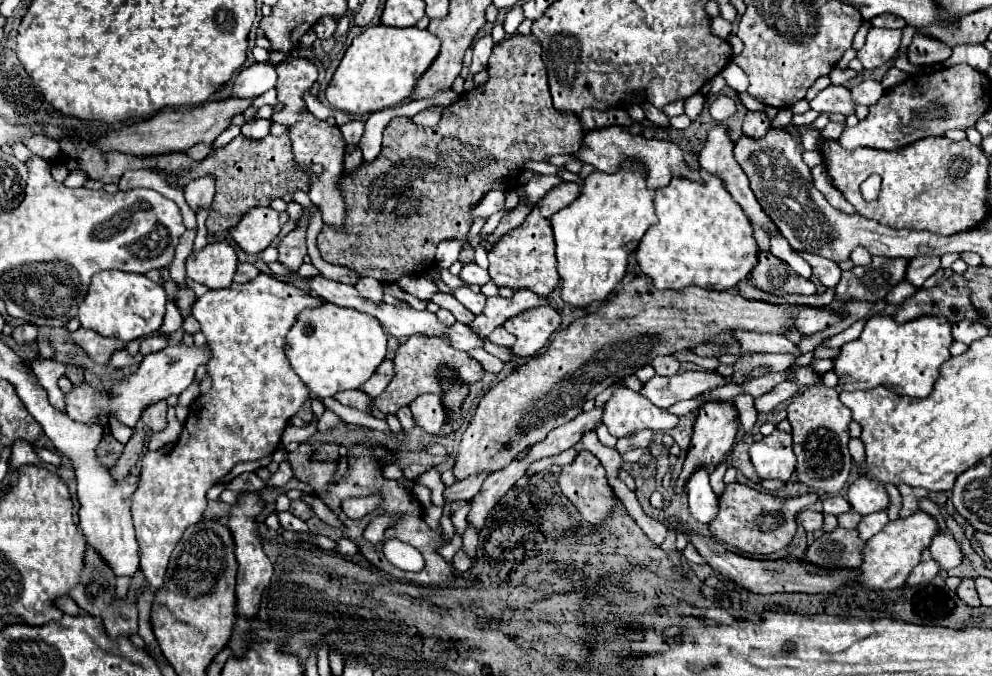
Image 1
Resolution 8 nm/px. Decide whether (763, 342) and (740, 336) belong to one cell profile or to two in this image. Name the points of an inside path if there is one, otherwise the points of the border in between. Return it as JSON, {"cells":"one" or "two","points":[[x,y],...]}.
{"cells":"one","points":[[752,345]]}

